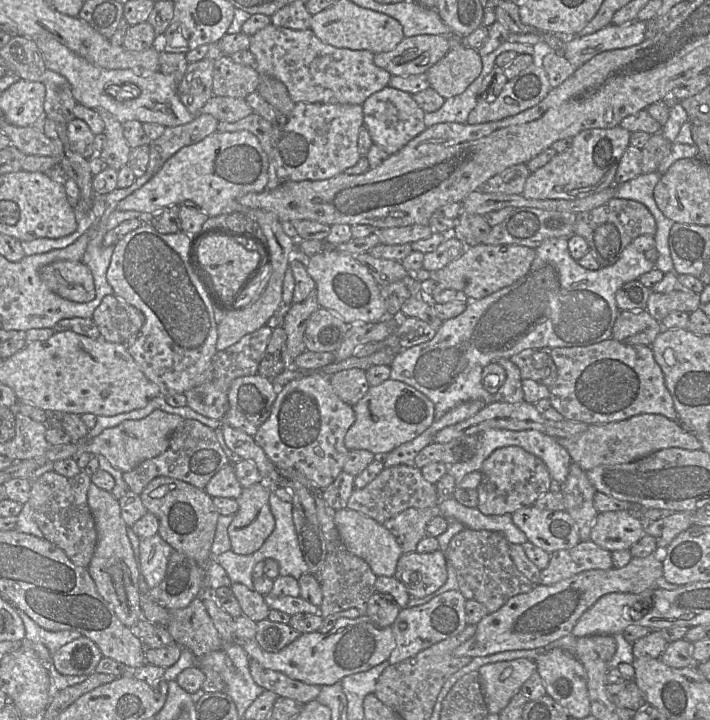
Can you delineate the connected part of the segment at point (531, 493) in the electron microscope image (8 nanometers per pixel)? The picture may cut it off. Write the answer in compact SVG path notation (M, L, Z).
M518 446L496 449L483 462L477 509L484 515L513 514L519 509L532 506L549 491L551 476L545 463L535 455Z

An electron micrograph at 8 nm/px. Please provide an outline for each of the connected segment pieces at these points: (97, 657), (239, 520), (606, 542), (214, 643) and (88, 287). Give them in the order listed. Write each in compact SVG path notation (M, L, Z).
M85 636L63 645L51 655L56 670L67 676L93 674L102 657L96 644Z
M266 482L244 488L237 499L238 510L228 527L231 551L239 555L256 552L275 528L269 497L274 489Z
M629 511L598 513L590 541L609 552L629 550L644 534L645 524Z
M202 597L194 598L185 608L169 612L169 634L175 643L191 650L196 659L222 649L222 639L207 613Z
M60 260L44 266L40 276L49 290L78 303L95 298L93 275L82 261Z

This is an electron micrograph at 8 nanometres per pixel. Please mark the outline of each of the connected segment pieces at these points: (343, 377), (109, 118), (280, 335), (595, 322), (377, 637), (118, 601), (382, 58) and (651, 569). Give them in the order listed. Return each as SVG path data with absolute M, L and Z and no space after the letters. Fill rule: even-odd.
M350 368L338 371L330 378L335 394L345 403L354 407L369 391L366 371Z
M97 108L96 112L104 122L106 142L100 152L100 158L112 169L119 171L127 165L131 148L127 144L122 124L108 111Z
M282 327L273 329L263 358L259 364L258 373L271 380L294 362L287 350L287 334Z
M550 238L543 241L537 248L535 248L535 258L530 266L529 271L522 278L517 280L512 285L500 289L497 292L488 295L482 299L468 299L468 304L464 312L460 315L448 319L442 323L442 325L436 330L435 336L422 344L412 346L407 349L402 349L394 358L390 365L391 373L390 379L401 381L406 383L418 391L426 395L435 406L435 420L443 417L449 410L456 407L459 404L468 401L479 400L489 405L494 402L494 395L486 391L482 385L482 371L490 363L497 363L499 359L510 359L512 356L531 348L571 348L571 347L583 347L596 344L612 338L612 329L614 323L619 315L620 310L617 307L615 294L619 288L625 283L638 280L639 277L655 268L655 264L647 260L644 253L639 252L632 243L630 243L621 253L619 259L612 265L607 267L601 267L598 270L587 270L580 266L576 260L574 260L568 249L568 238Z
M366 615L358 618L340 618L332 630L304 633L278 652L262 649L255 639L238 641L250 659L263 667L281 672L288 677L310 685L333 685L344 677L364 672L389 659L395 648L391 626L379 626Z
M91 483L88 490L88 506L94 517L97 544L87 570L100 596L114 611L119 620L133 628L143 618L140 607L140 569L130 540L127 525L121 516L118 500L108 492Z
M450 35L405 37L393 50L375 54L374 63L392 76L426 74L455 43L461 41Z
M657 547L656 553L645 558L632 557L623 568L584 571L556 584L536 585L527 593L513 596L498 611L489 613L479 621L475 634L458 646L453 655L475 658L512 650L543 649L570 635L582 614L606 594L640 594L650 589L674 590L678 587L665 580Z

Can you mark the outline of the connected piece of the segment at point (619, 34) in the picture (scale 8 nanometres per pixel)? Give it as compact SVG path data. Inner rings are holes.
M636 20L622 25L610 24L589 35L568 37L563 56L576 70L604 51L628 48L643 42L646 23Z

